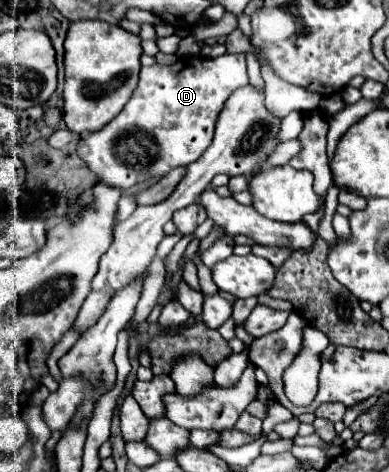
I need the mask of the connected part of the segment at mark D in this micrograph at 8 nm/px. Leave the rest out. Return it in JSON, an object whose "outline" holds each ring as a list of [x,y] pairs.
{"outline":[[[223,54],[219,58],[201,56],[201,60],[199,58],[177,60],[171,66],[161,66],[161,64],[143,66],[139,74],[139,86],[135,88],[125,108],[119,112],[117,118],[105,124],[105,128],[93,134],[87,134],[77,144],[77,154],[83,158],[89,170],[95,172],[97,178],[111,188],[127,190],[149,178],[165,176],[173,168],[195,162],[207,150],[207,146],[213,140],[217,116],[221,114],[227,96],[247,82],[249,78],[247,78],[245,54]]]}

